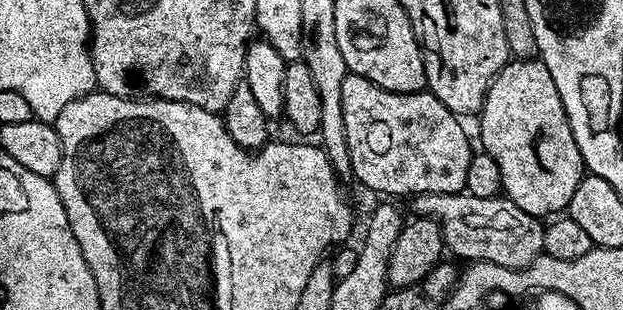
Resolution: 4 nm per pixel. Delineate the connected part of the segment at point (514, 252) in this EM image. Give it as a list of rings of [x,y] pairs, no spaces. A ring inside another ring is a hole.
[[[467,193],[417,194],[411,199],[412,214],[433,218],[440,225],[449,255],[468,258],[469,263],[489,261],[505,268],[523,270],[544,254],[545,223],[530,212],[522,212],[507,196],[473,198]]]

